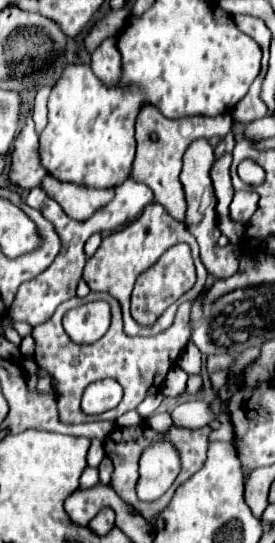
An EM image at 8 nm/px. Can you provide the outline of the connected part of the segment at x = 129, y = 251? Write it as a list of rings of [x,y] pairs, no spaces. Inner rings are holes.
[[[152,203],[152,205],[146,205],[142,215],[128,223],[124,229],[116,231],[116,233],[110,233],[108,237],[102,239],[102,245],[96,249],[96,253],[86,261],[86,267],[84,267],[84,275],[86,283],[90,285],[92,291],[106,291],[110,293],[112,297],[116,297],[120,301],[122,313],[124,313],[124,329],[128,335],[142,335],[142,337],[152,337],[164,329],[168,329],[168,325],[172,325],[176,310],[180,306],[180,303],[186,301],[192,301],[196,299],[196,295],[202,291],[204,283],[206,283],[206,269],[200,261],[200,255],[198,255],[198,243],[196,239],[192,237],[192,233],[188,233],[186,225],[182,221],[176,221],[172,219],[166,209],[160,205],[160,203]],[[176,243],[188,243],[192,247],[192,259],[194,259],[194,265],[196,265],[196,287],[192,287],[188,293],[185,293],[178,301],[177,306],[170,306],[151,327],[144,327],[144,325],[138,325],[132,315],[130,315],[130,293],[134,289],[134,281],[138,279],[140,273],[144,273],[148,267],[152,267],[156,263],[156,259],[172,245]]]

